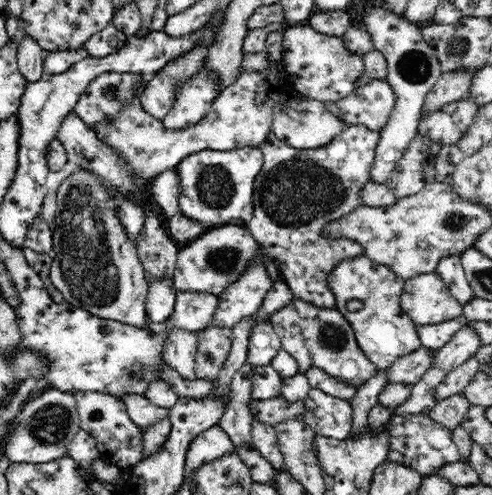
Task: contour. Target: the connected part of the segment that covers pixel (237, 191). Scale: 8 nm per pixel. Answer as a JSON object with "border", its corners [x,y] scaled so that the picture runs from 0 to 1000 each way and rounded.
{"border":[[[508,295],[467,305],[415,303],[374,317],[358,335],[366,362],[366,428],[380,442],[429,455],[429,461],[488,451],[490,426],[512,410],[514,368],[533,339],[535,319],[528,299]]]}

